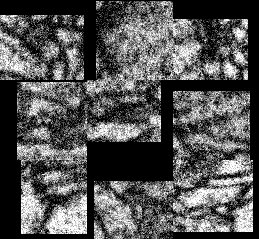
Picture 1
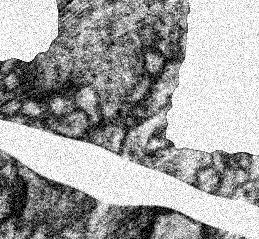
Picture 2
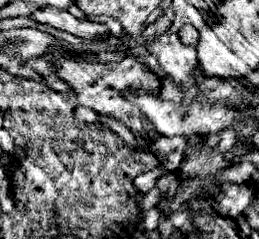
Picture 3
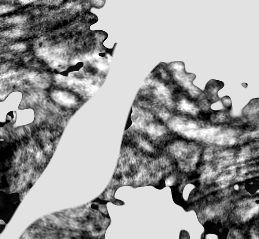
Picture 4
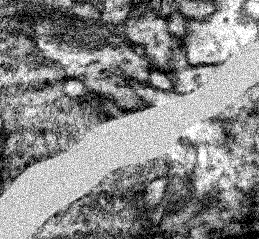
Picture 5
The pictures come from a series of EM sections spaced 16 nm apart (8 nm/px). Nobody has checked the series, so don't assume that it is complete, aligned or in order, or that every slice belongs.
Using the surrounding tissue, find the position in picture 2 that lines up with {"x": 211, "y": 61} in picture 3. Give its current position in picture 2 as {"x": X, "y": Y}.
{"x": 168, "y": 223}

